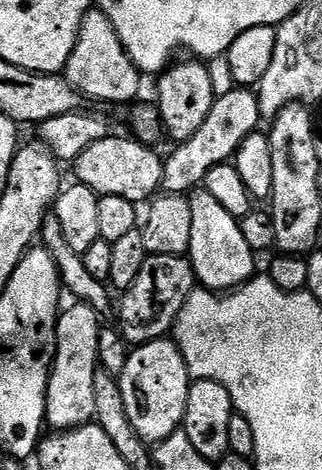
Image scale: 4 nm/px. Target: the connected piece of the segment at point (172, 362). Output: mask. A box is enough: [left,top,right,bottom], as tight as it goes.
[118,336,190,444]

